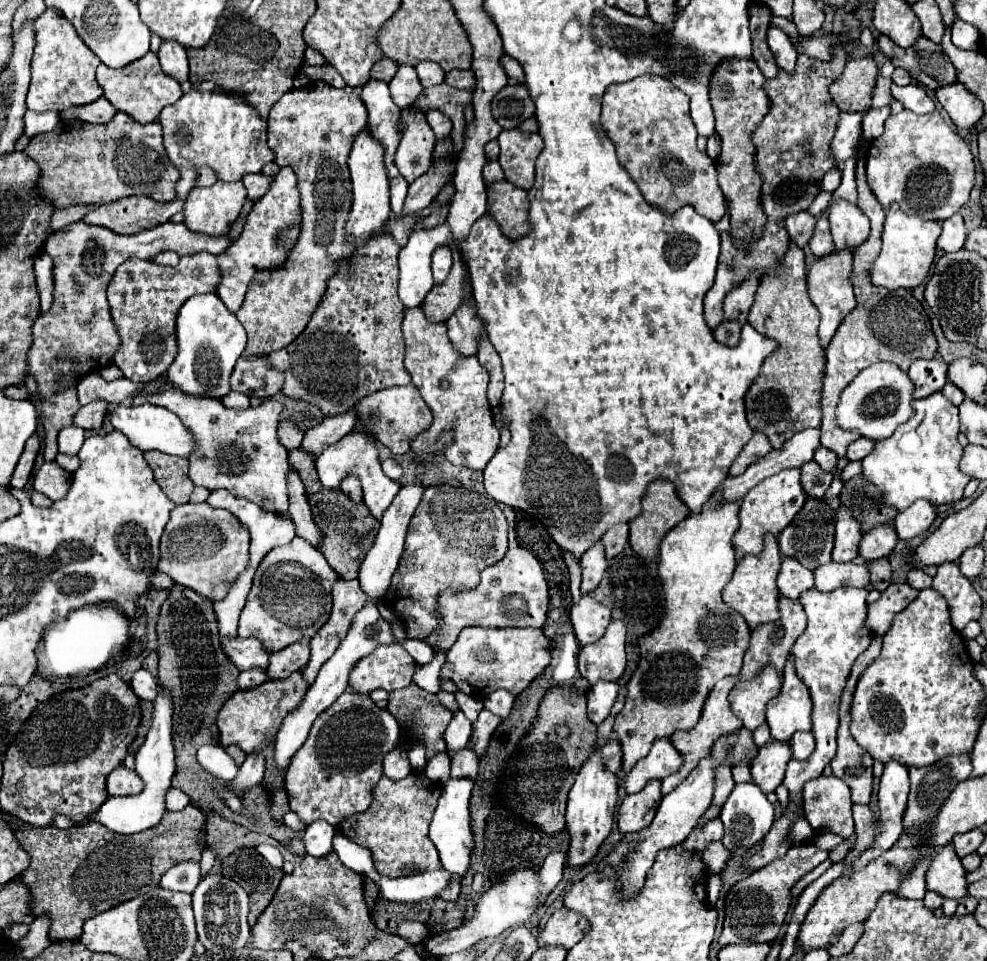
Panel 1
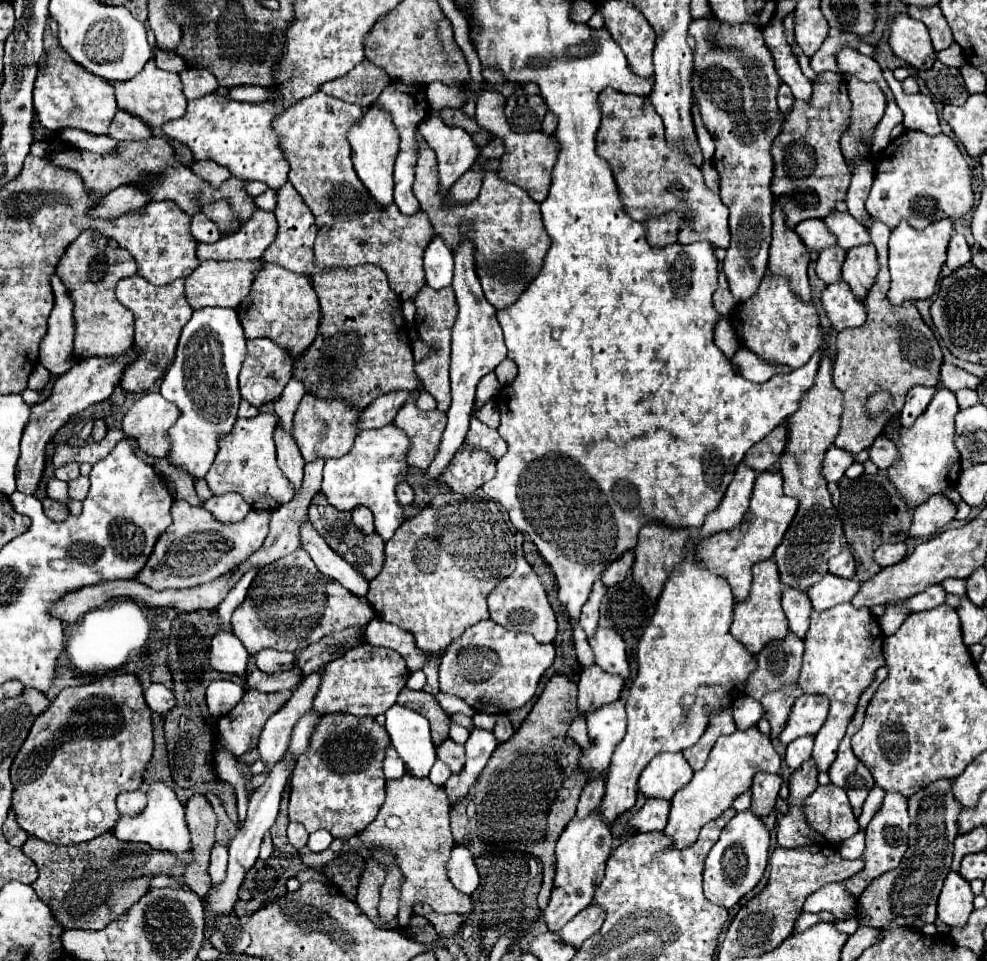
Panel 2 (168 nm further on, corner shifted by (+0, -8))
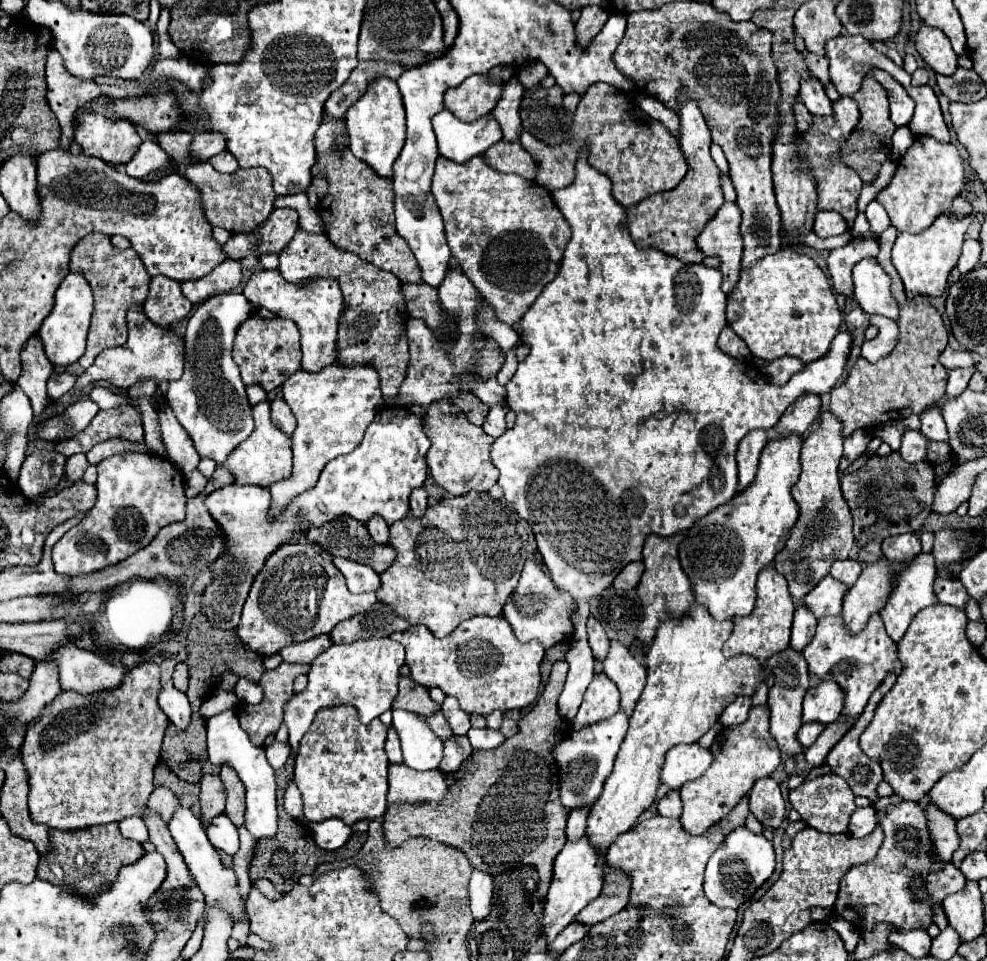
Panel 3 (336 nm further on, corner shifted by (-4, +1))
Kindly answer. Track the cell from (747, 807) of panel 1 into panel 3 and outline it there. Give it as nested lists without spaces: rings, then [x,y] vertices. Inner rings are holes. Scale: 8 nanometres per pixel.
[[[745,826],[733,830],[725,842],[717,848],[711,856],[705,872],[705,894],[707,898],[721,908],[737,910],[741,904],[751,900],[751,896],[761,888],[761,884],[773,874],[775,870],[775,852],[771,842],[765,836],[757,836]]]

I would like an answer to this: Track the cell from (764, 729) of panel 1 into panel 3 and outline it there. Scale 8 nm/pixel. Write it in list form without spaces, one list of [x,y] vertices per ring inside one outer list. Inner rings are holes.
[[[763,682],[763,684],[759,684],[759,686],[755,688],[753,696],[751,696],[751,702],[753,702],[753,706],[765,706],[765,704],[767,704],[767,694],[769,694],[769,688],[767,688],[767,684],[765,684],[765,682]]]

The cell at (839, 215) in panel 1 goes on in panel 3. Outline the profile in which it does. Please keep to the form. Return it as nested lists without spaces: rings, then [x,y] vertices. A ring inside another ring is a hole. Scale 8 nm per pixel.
[[[861,260],[853,268],[855,302],[867,314],[881,314],[891,320],[899,318],[899,304],[891,294],[891,280],[877,260]]]

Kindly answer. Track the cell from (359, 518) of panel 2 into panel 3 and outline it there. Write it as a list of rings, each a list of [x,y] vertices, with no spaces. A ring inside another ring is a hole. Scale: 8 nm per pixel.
[[[373,516],[373,520],[369,520],[367,530],[371,534],[373,540],[377,540],[377,544],[389,544],[389,526],[385,524],[385,520],[381,520],[381,516]]]

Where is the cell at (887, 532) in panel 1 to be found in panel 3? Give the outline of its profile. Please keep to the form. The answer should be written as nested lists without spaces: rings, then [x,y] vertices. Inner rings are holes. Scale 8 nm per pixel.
[[[913,532],[889,536],[883,540],[883,554],[891,562],[913,560],[921,552],[921,542]]]

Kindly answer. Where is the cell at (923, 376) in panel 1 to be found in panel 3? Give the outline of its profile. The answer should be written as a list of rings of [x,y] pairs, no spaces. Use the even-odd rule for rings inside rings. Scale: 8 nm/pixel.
[[[927,408],[923,414],[921,414],[921,434],[931,440],[931,442],[949,442],[949,436],[947,436],[947,426],[943,422],[943,416],[939,412],[939,408]]]

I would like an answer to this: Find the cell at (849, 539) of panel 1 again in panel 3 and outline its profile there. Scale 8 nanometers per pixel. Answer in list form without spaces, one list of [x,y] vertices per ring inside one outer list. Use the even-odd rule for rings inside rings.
[[[847,558],[847,560],[837,560],[837,562],[833,562],[829,574],[831,574],[835,580],[843,582],[847,588],[851,588],[851,586],[857,582],[859,574],[861,574],[861,564],[855,562],[855,560],[851,560],[851,558]]]

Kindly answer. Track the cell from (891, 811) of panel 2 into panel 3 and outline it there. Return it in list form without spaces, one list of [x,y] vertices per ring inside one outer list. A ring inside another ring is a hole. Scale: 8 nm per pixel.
[[[901,802],[899,806],[889,806],[885,820],[879,822],[885,840],[879,854],[863,864],[851,866],[839,884],[839,894],[833,912],[843,920],[851,922],[859,932],[873,930],[875,924],[889,924],[897,932],[909,932],[913,928],[927,930],[933,920],[933,906],[941,904],[947,894],[955,894],[965,888],[965,876],[951,862],[945,866],[933,854],[933,842],[927,828],[927,816],[917,802]],[[917,878],[925,880],[927,898],[915,900],[911,886]]]

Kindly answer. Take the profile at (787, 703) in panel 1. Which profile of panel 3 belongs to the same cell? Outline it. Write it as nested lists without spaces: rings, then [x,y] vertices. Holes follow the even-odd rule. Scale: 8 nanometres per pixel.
[[[821,682],[809,688],[803,700],[803,722],[831,724],[841,716],[845,694],[837,682]]]

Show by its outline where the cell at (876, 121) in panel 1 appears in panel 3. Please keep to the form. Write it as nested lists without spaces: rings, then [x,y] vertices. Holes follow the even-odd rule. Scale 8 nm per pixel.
[[[873,70],[871,76],[875,76],[875,80],[881,82],[883,88],[887,90],[887,94],[889,94],[889,106],[891,106],[891,120],[893,120],[893,124],[909,126],[915,102],[909,98],[905,88],[897,80],[893,80],[887,72]]]

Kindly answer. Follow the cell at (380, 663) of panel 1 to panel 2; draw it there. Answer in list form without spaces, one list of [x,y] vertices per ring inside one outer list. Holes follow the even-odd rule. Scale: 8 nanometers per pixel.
[[[361,643],[327,665],[325,681],[317,691],[313,709],[317,709],[321,715],[343,711],[359,717],[363,715],[375,717],[385,713],[397,701],[397,695],[405,687],[407,679],[409,669],[405,665],[405,659],[397,651]]]

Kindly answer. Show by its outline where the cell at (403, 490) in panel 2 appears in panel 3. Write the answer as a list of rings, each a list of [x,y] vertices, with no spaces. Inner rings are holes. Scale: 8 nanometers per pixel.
[[[417,488],[411,494],[411,512],[415,518],[421,518],[427,510],[427,492],[425,488]]]

